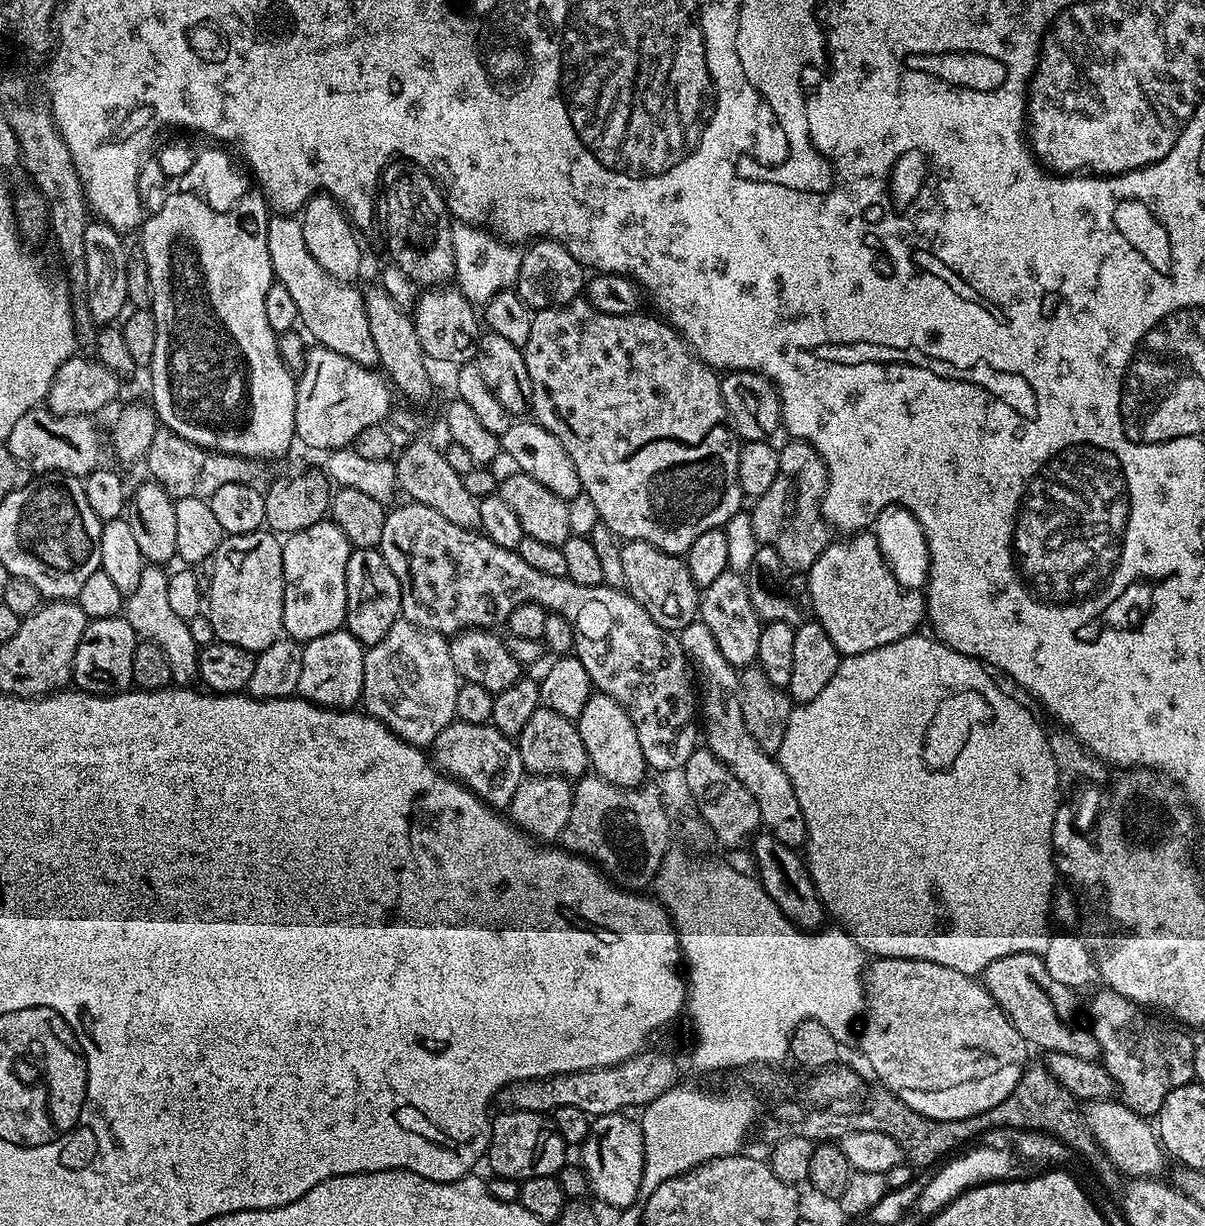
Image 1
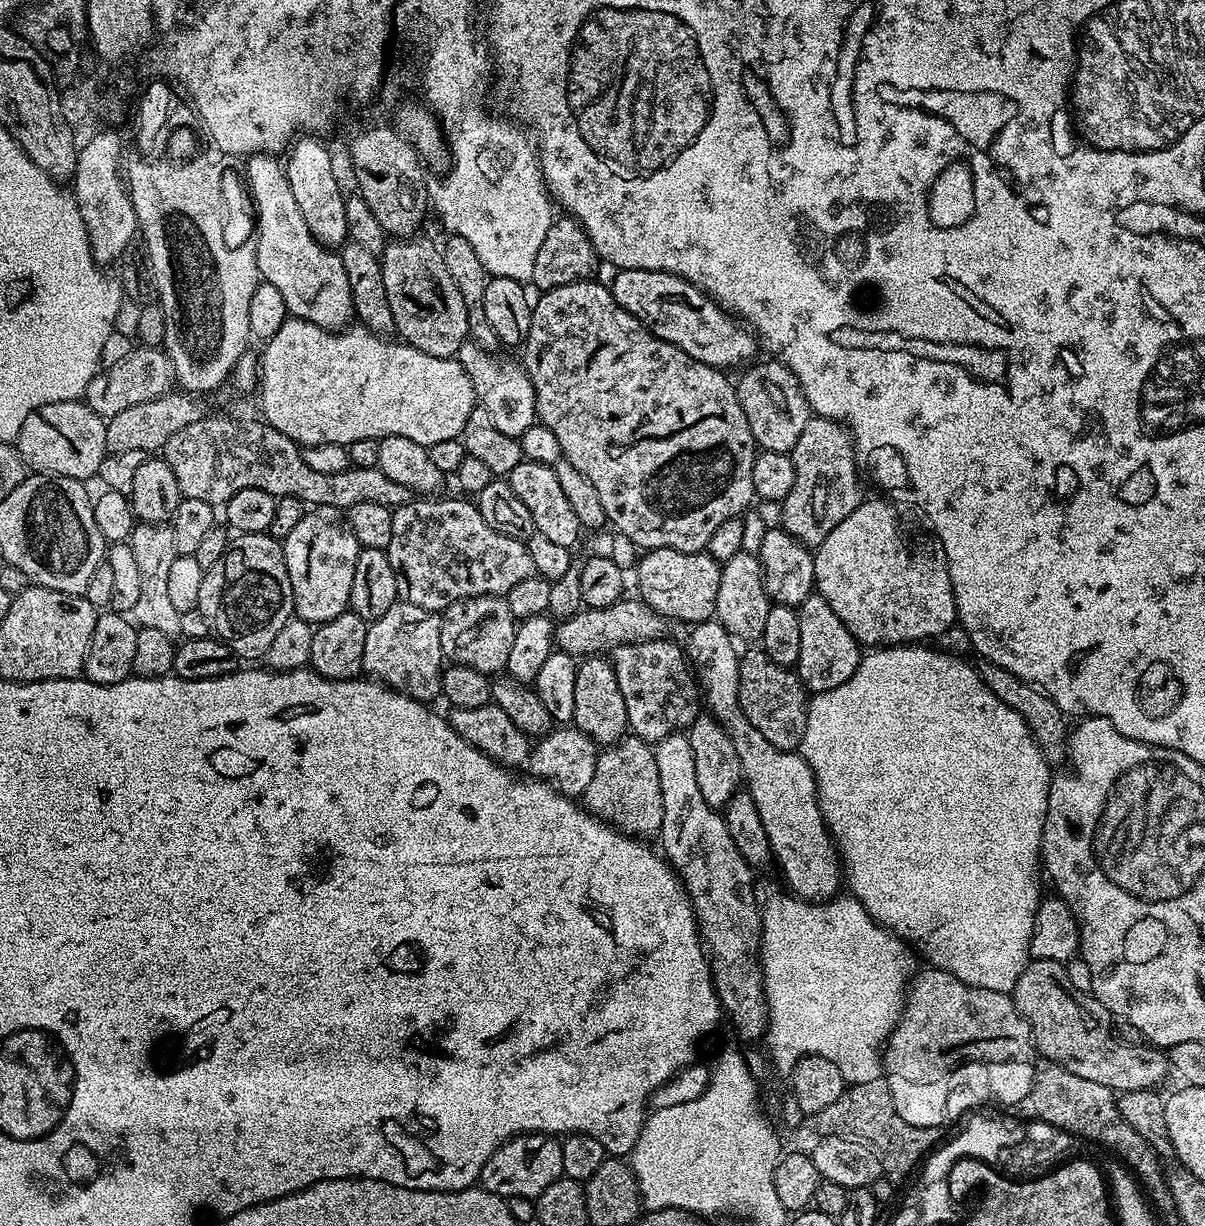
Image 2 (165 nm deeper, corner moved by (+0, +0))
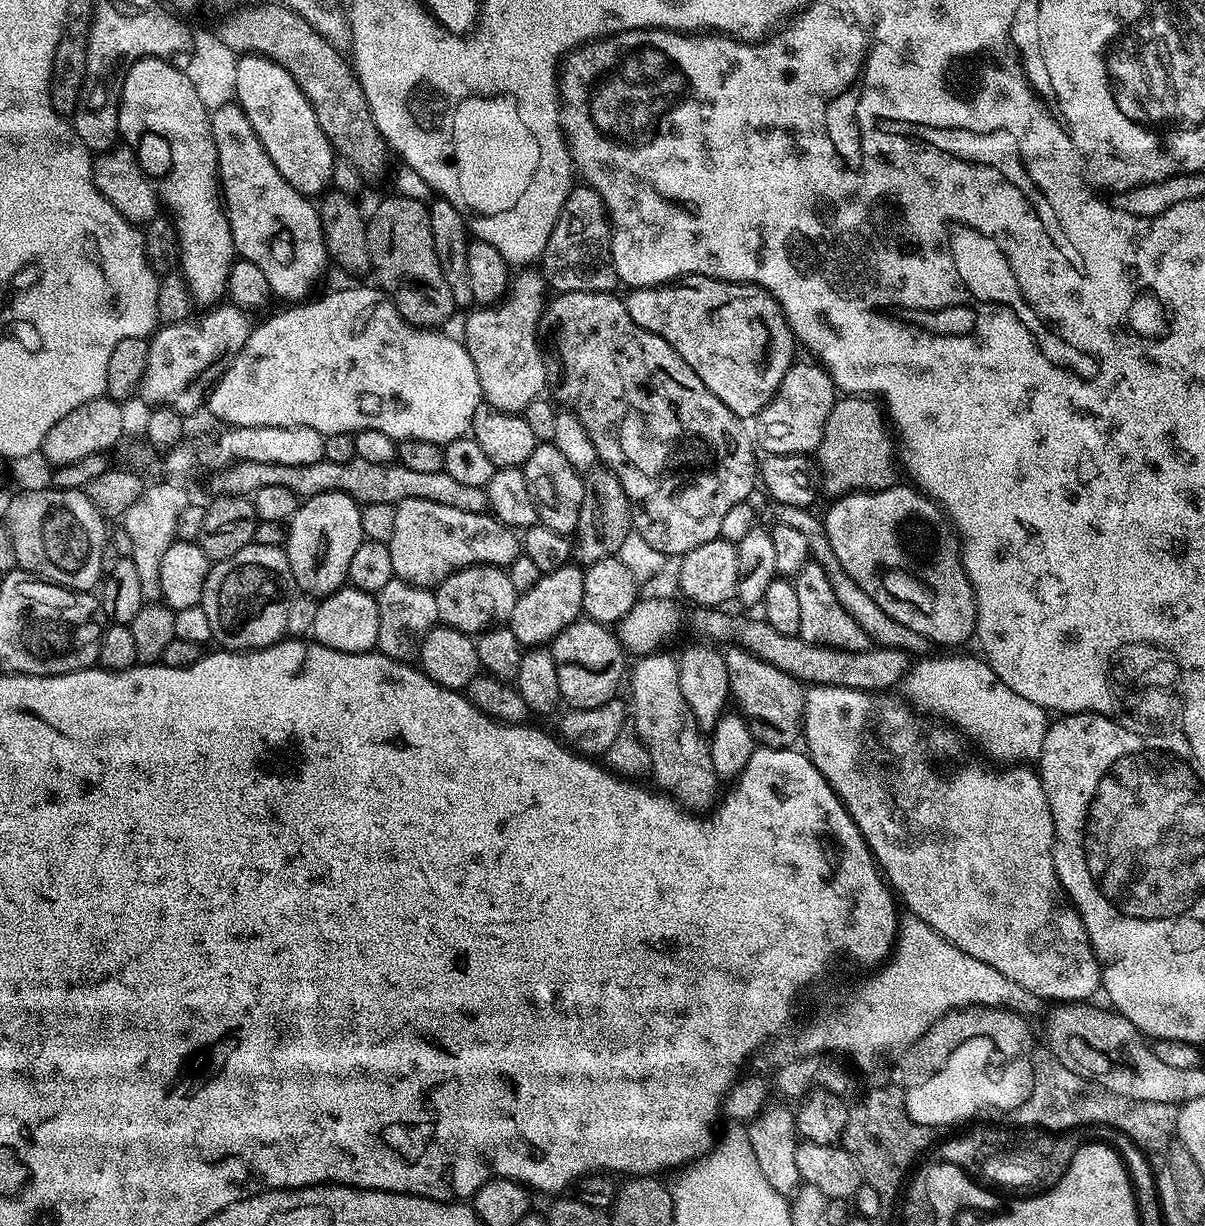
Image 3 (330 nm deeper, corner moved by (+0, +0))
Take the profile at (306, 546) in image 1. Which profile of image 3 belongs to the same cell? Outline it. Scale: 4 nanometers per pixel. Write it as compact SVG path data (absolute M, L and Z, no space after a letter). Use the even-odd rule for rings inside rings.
M327 492L307 497L287 521L286 551L296 588L312 598L323 598L345 587L350 558L364 540L361 505L344 492Z

